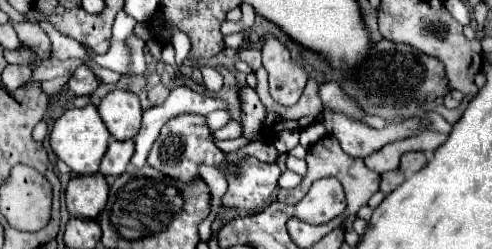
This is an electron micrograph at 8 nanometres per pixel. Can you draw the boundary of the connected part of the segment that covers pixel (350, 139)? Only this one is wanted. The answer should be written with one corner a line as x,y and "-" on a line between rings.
324,113
322,123
326,125
328,133
332,133
338,139
340,147
348,155
362,159
382,149
386,143
392,143
396,139
406,139
422,131
418,119
406,119
404,123
390,123
384,129
372,129
364,123
352,121
338,113

